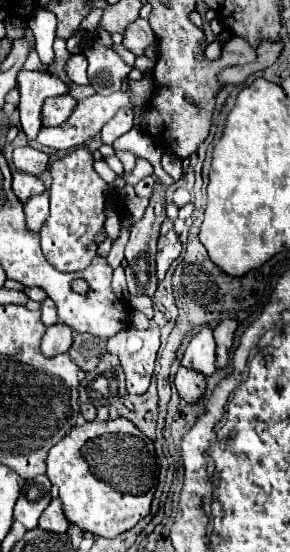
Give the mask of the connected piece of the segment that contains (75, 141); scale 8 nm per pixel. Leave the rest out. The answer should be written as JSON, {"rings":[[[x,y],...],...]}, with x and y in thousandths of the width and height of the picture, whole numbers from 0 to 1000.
{"rings":[[[393,167],[379,174],[310,174],[276,181],[248,210],[186,232],[138,232],[131,257],[193,272],[255,272],[317,254],[359,221],[372,221],[414,196],[455,196],[448,167]]]}

